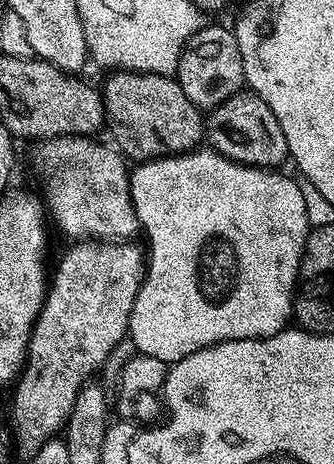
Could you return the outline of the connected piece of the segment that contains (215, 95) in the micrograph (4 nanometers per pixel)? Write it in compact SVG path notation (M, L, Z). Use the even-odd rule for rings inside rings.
M209 27L199 28L198 32L187 38L181 51L174 74L188 101L201 111L211 111L240 91L245 84L243 77L243 61L240 57L240 47L236 43L231 28Z

